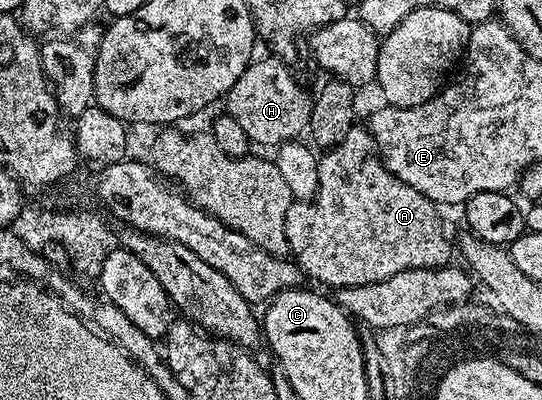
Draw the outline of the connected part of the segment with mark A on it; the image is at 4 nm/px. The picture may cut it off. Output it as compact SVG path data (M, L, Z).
M352 128L318 159L318 186L308 202L291 201L284 216L284 232L290 254L307 279L315 278L326 286L345 288L363 286L396 276L405 270L436 270L447 265L450 258L450 238L442 227L439 207L416 188L401 182L382 163L374 149L374 137L369 129Z

